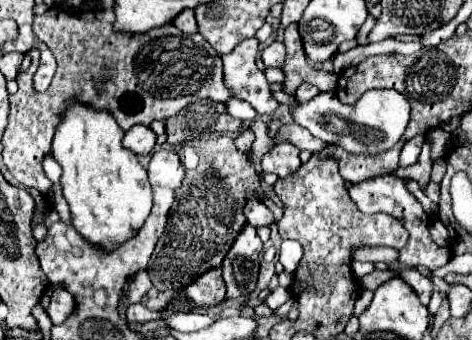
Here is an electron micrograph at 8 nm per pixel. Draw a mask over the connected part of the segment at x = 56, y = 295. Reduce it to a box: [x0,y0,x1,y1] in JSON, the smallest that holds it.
[48,290,74,324]

